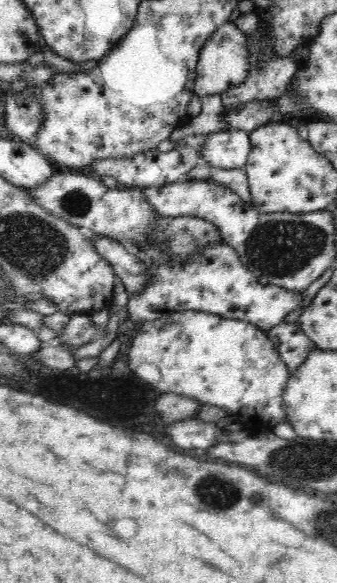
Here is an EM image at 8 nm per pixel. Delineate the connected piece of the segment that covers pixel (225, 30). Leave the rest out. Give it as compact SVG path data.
M234 18L216 29L205 46L200 49L197 62L194 92L199 97L222 94L233 86L238 86L249 76L250 68L249 38L234 24Z

